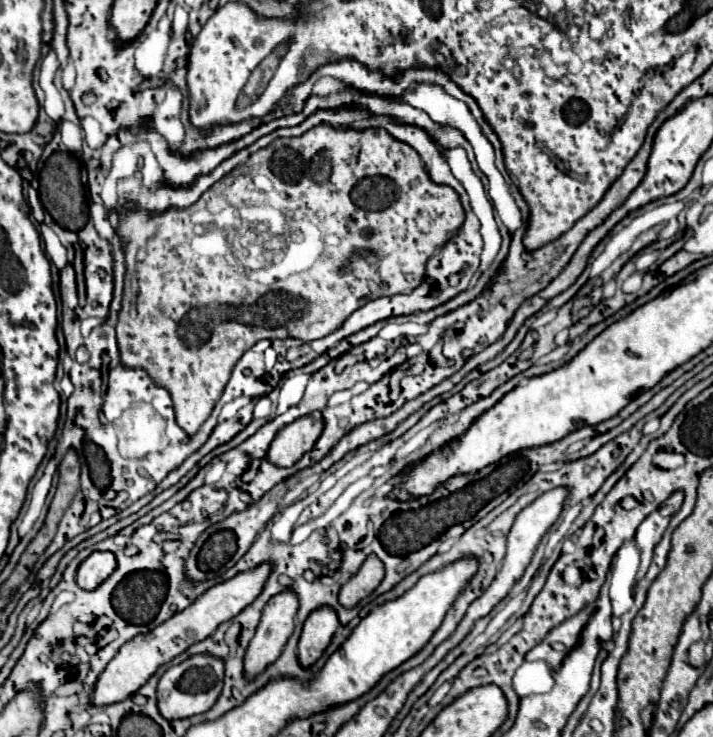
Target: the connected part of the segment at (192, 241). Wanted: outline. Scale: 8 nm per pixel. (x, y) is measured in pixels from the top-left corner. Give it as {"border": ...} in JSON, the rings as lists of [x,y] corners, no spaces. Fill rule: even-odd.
{"border":[[[321,125],[321,127],[307,131],[301,137],[275,139],[271,145],[267,145],[265,149],[251,155],[247,159],[247,163],[239,165],[227,177],[217,181],[189,209],[183,209],[183,211],[169,209],[157,217],[149,217],[147,213],[133,211],[133,207],[129,207],[129,211],[121,217],[119,233],[125,241],[125,263],[127,263],[123,311],[121,311],[119,323],[117,323],[117,343],[119,343],[119,351],[121,351],[121,361],[127,367],[145,369],[155,379],[155,383],[163,385],[169,391],[173,397],[173,403],[175,403],[175,417],[177,417],[179,427],[185,429],[189,435],[195,435],[197,429],[201,427],[201,423],[211,415],[219,397],[223,395],[223,389],[231,377],[235,363],[257,341],[285,339],[285,337],[297,337],[301,341],[311,341],[313,337],[321,339],[321,337],[333,333],[355,309],[363,307],[365,303],[369,303],[377,297],[385,297],[385,295],[411,293],[415,287],[421,285],[421,281],[425,277],[427,259],[431,255],[435,255],[439,251],[439,247],[445,245],[449,241],[449,237],[453,237],[457,233],[457,229],[463,223],[463,217],[465,217],[465,213],[463,213],[457,193],[451,187],[433,183],[429,179],[429,175],[425,173],[423,161],[417,155],[417,151],[411,149],[407,143],[397,143],[383,129],[367,129],[363,133],[357,133],[357,131],[341,131],[341,129],[333,129],[329,125]],[[201,209],[207,209],[209,213],[217,213],[217,221],[210,225],[191,223],[189,217]],[[263,263],[265,263],[265,267],[273,267],[273,279],[269,279],[271,269],[267,273],[265,267],[257,267]],[[241,309],[251,309],[251,313],[253,313],[253,309],[261,309],[261,313],[269,313],[269,317],[277,317],[277,325],[249,325],[249,321],[241,321]]]}

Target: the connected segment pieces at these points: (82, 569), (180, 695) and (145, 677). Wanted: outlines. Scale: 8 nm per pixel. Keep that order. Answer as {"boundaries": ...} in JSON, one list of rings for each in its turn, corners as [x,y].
{"boundaries":[[[[95,551],[79,565],[77,585],[81,589],[93,591],[115,571],[115,567],[117,567],[117,561],[111,551]]],[[[193,655],[179,665],[169,667],[157,685],[157,707],[167,719],[187,719],[213,707],[223,689],[223,663],[211,655]]],[[[259,565],[247,573],[239,573],[233,579],[219,583],[219,585],[211,587],[209,591],[205,591],[203,595],[199,595],[185,611],[175,613],[171,619],[167,619],[159,627],[127,641],[117,651],[117,655],[111,659],[111,663],[105,667],[105,671],[99,675],[99,679],[93,687],[93,693],[91,693],[91,705],[119,703],[119,701],[125,701],[127,697],[131,697],[133,693],[137,693],[163,663],[169,663],[173,657],[181,655],[193,643],[199,643],[205,637],[213,635],[213,631],[223,621],[229,621],[235,615],[239,615],[261,593],[269,573],[271,573],[269,565]]]]}

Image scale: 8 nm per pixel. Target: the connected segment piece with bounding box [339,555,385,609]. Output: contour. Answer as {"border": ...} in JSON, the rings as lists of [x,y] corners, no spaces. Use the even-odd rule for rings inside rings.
{"border":[[[369,555],[367,561],[361,565],[361,569],[341,587],[339,591],[341,605],[345,609],[353,609],[361,599],[369,597],[375,591],[383,575],[385,575],[383,563],[375,555]]]}

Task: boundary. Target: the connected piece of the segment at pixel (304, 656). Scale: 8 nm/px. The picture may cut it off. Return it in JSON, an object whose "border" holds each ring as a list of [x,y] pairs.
{"border":[[[321,607],[307,617],[297,649],[297,659],[301,661],[303,669],[311,667],[323,655],[337,627],[339,619],[331,607]]]}

